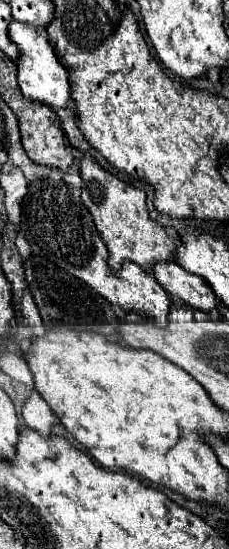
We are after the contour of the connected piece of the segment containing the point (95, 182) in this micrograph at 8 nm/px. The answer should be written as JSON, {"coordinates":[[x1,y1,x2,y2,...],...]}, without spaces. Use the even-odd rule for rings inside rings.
{"coordinates":[[88,153,80,163,80,175,82,175,82,203,88,207,94,225,108,247,110,253,108,265,114,273,122,269,124,261,134,261,146,273,152,273,152,267,156,263,174,261,176,245,168,237,168,233,154,219,150,219,146,209,146,193,142,189,136,189,120,181,112,173,104,171]]}

